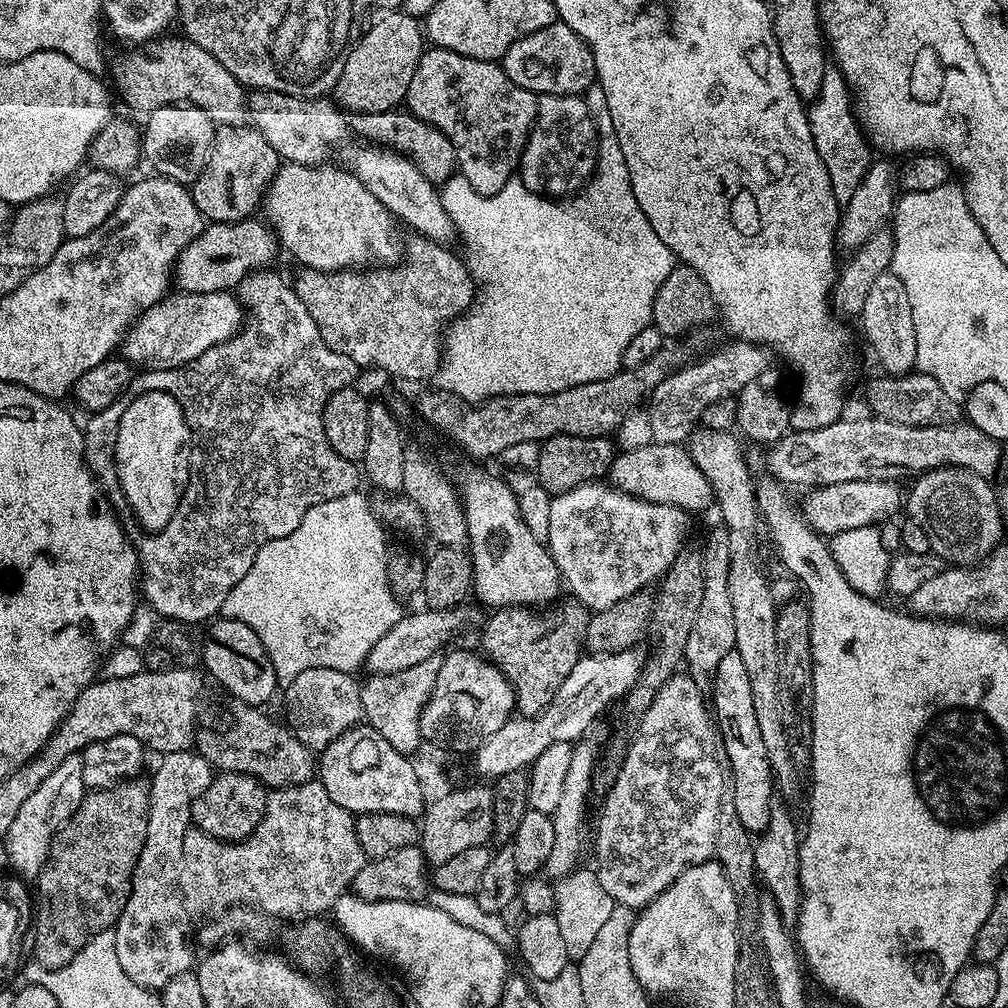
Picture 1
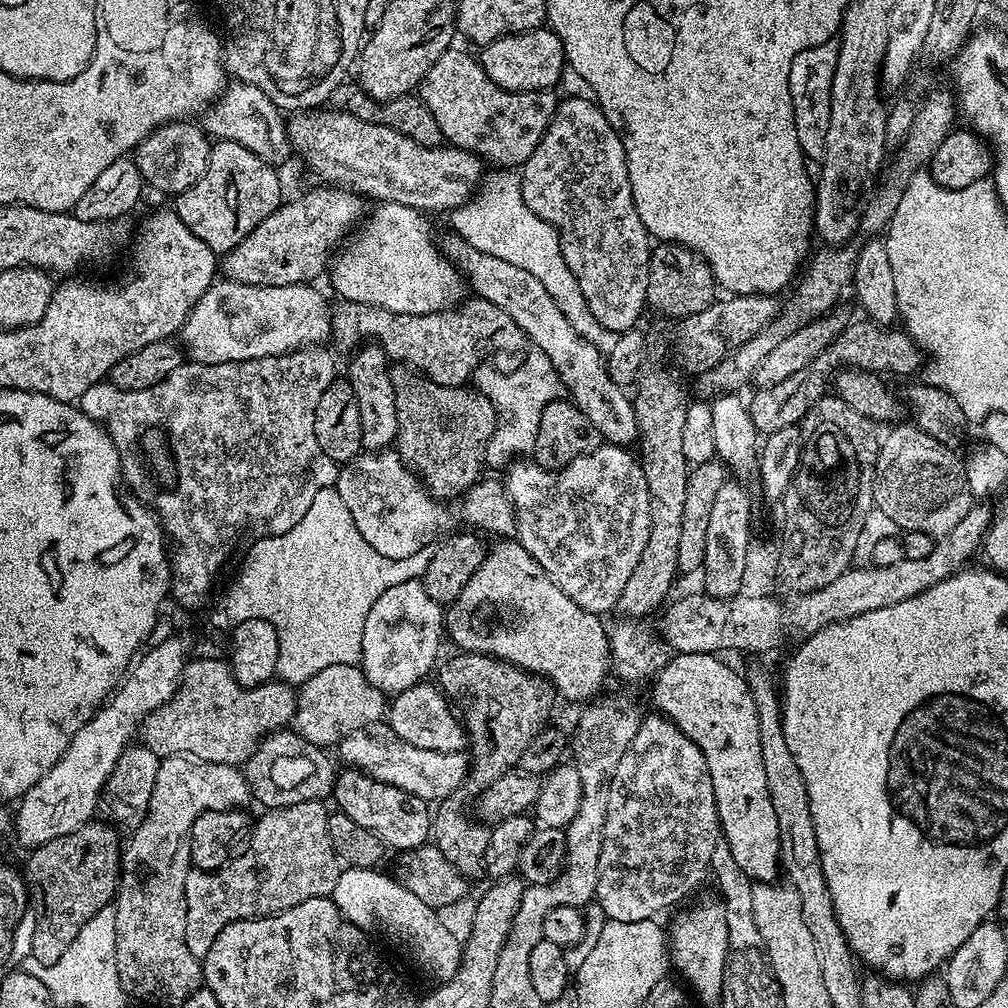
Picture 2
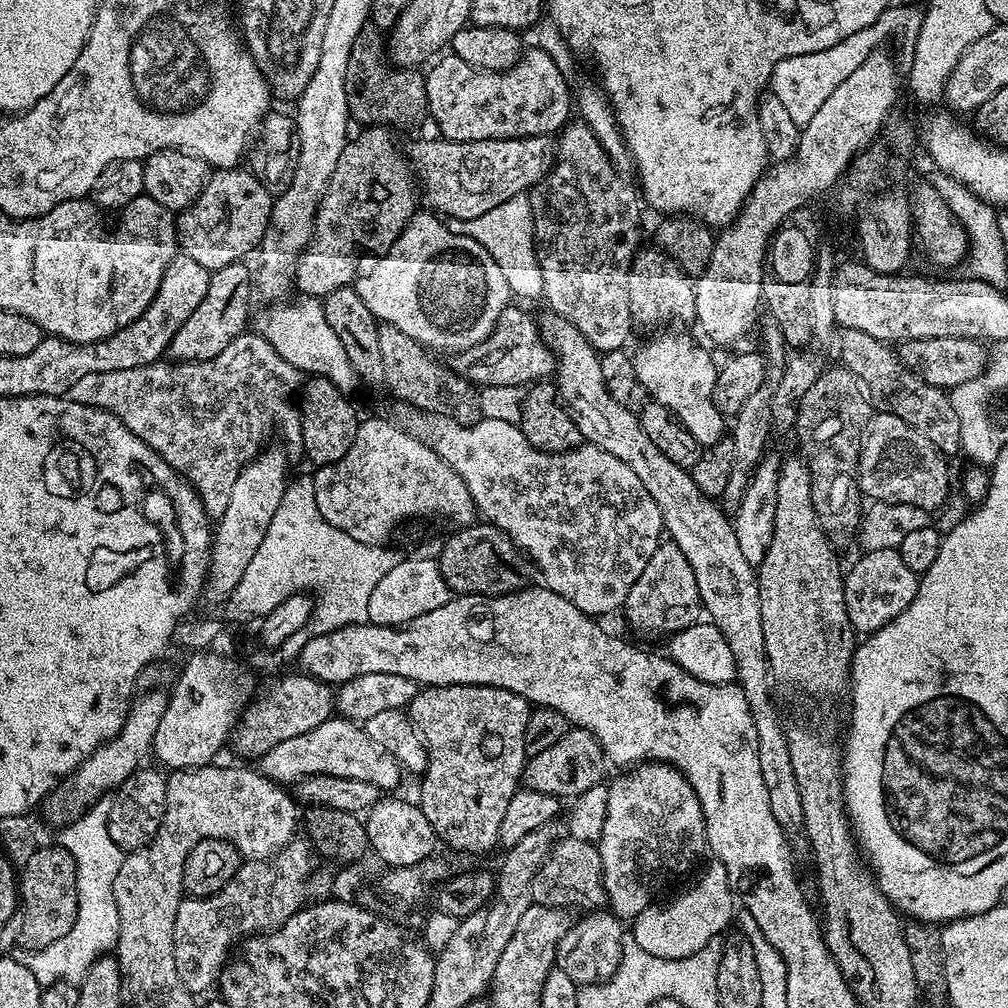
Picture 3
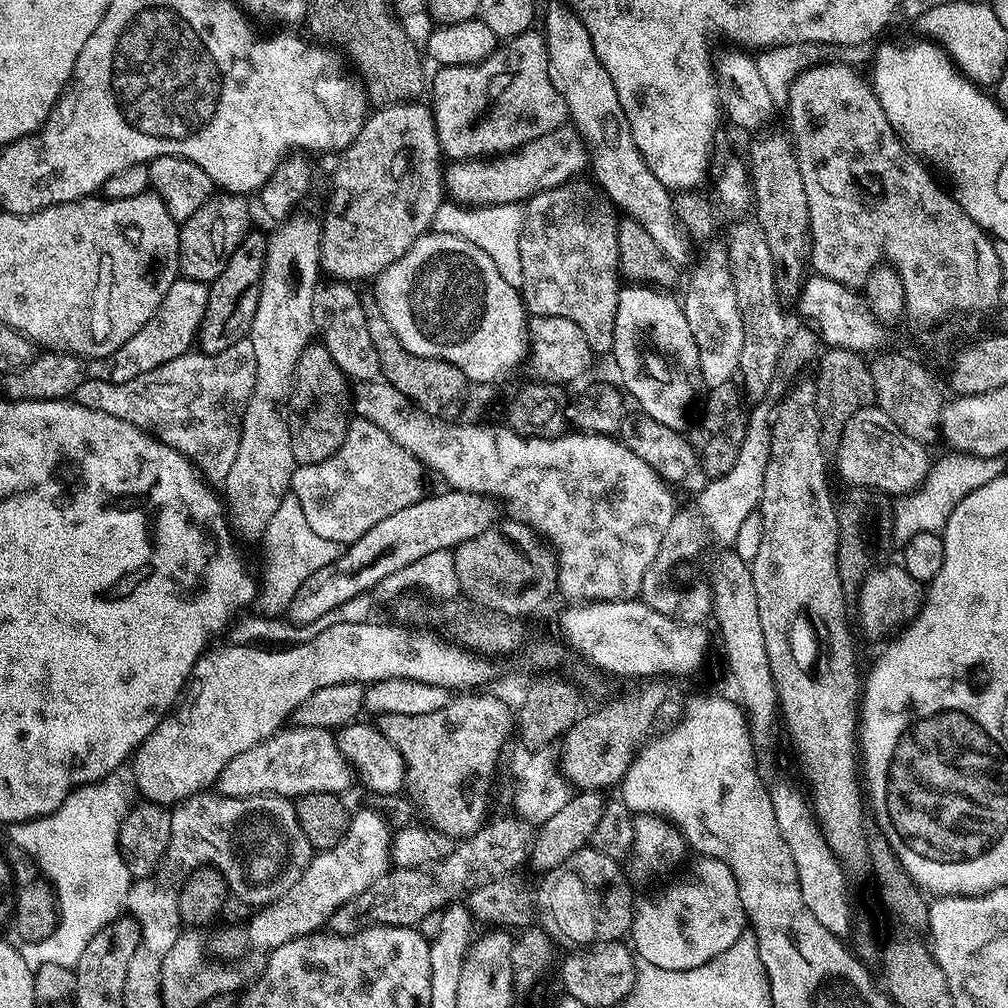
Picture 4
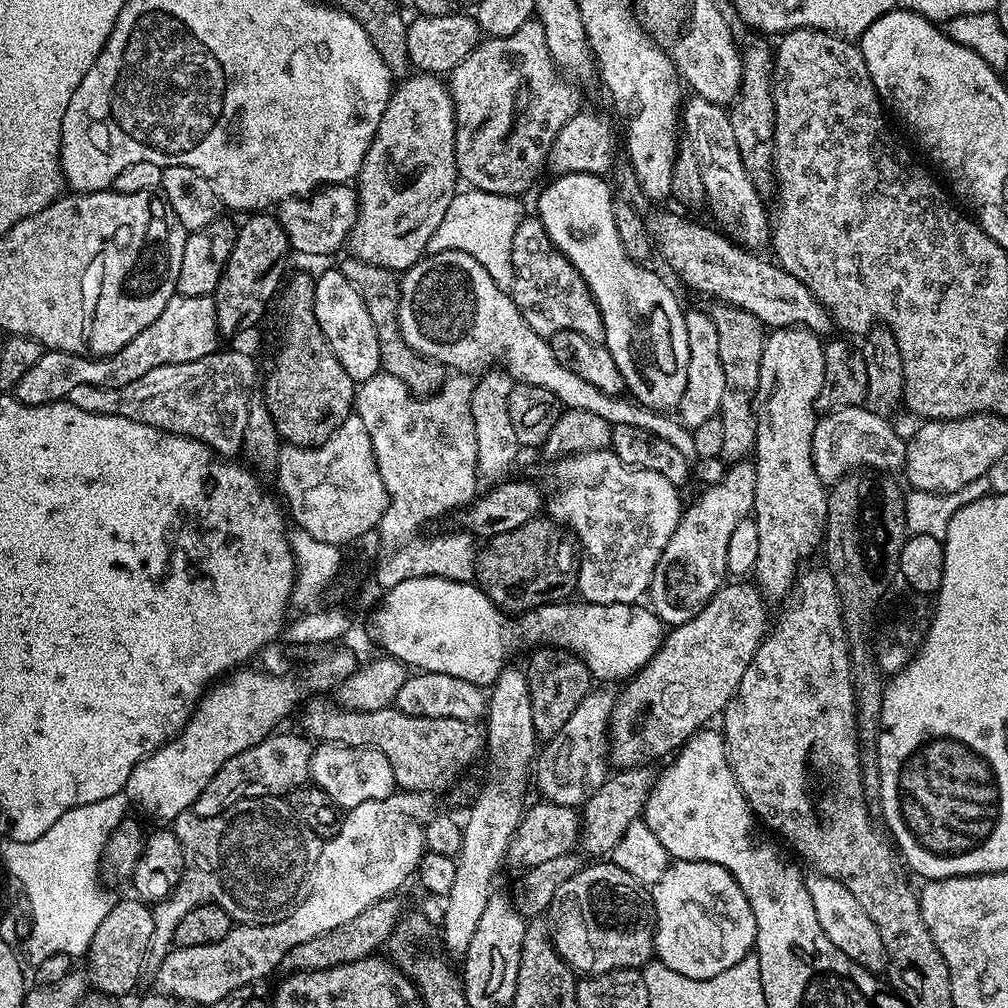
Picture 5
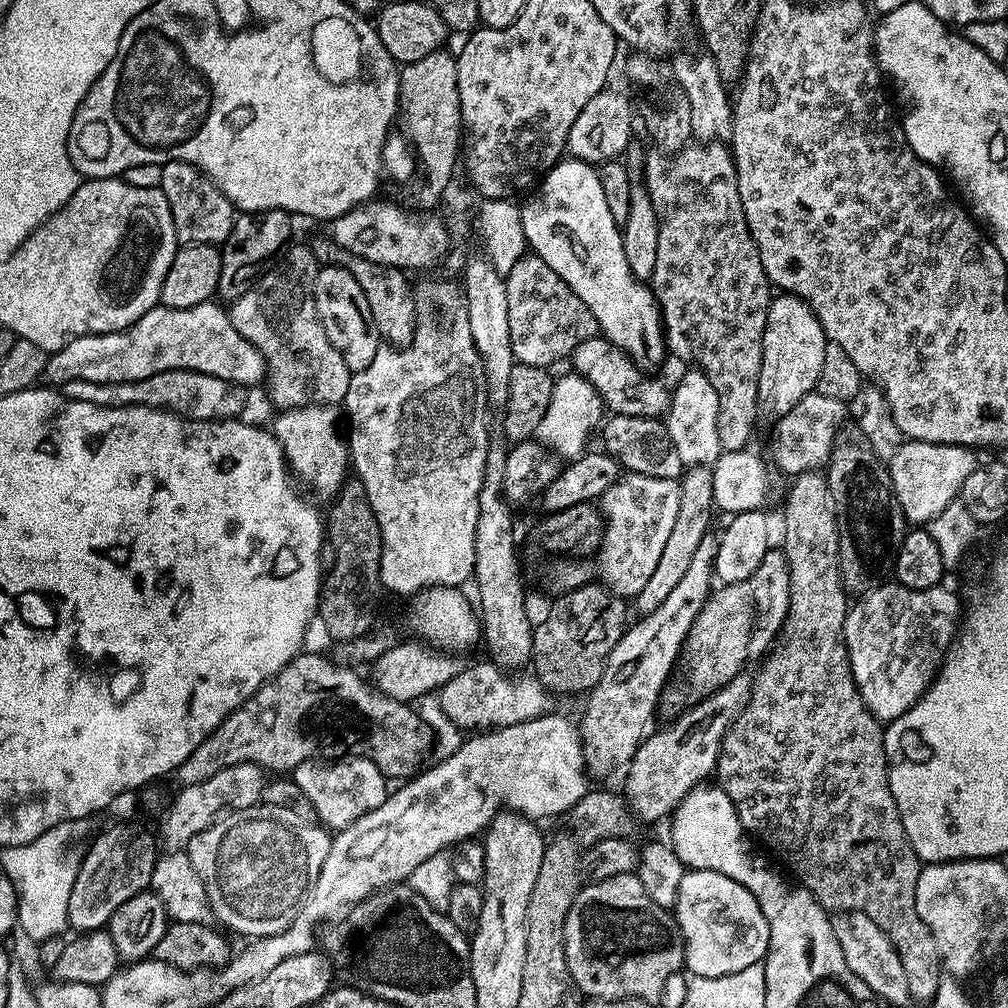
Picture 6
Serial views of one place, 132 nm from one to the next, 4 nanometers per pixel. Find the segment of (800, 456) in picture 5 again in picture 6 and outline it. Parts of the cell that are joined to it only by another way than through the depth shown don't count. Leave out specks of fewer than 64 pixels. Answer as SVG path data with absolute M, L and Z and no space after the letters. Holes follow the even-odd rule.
M780 294L773 299L768 306L762 338L762 370L758 374L758 412L761 417L786 415L803 396L815 389L829 343L814 310L805 300L791 294Z

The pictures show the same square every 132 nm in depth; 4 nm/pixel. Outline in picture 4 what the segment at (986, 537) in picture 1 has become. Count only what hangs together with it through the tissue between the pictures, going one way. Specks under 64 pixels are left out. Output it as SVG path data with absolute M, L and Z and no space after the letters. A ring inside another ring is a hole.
M865 406L851 413L840 432L840 445L836 448L836 468L845 480L845 485L857 488L877 488L893 498L920 487L928 477L929 450L923 443L907 437L899 429L887 423L879 424L881 411L876 406Z

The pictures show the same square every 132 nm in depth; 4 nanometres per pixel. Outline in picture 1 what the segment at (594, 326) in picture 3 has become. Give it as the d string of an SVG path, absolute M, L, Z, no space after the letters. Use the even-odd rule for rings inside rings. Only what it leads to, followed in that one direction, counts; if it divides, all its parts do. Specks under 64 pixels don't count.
M550 94L549 96L540 96L536 101L536 116L532 120L532 129L528 135L528 141L524 147L524 153L520 156L520 166L518 169L518 179L524 183L525 187L531 192L536 192L539 196L547 196L549 198L567 198L580 191L585 184L588 183L592 172L596 168L596 123L592 121L592 115L588 109L587 99L580 96L563 96L562 94Z

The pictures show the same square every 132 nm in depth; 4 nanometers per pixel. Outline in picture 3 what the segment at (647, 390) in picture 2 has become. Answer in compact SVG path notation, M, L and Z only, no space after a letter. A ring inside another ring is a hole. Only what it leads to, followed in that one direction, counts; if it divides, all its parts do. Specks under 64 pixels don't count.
M641 247L630 270L630 314L637 329L660 326L688 326L696 319L696 285L693 277L683 272L661 249Z

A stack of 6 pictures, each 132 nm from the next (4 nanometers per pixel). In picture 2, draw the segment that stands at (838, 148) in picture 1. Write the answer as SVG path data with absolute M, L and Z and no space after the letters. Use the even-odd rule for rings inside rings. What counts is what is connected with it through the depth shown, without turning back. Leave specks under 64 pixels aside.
M835 39L802 50L790 66L790 102L794 106L794 130L798 130L798 146L809 161L819 162L826 150L826 130L830 126L830 98L834 70L838 66L840 45Z

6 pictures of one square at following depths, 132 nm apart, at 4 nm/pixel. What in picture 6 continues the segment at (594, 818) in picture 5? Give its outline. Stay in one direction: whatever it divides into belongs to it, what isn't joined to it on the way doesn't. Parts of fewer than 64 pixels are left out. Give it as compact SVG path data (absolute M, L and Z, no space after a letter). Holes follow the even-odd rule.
M747 671L739 672L726 686L722 686L714 694L710 694L706 699L693 703L685 707L684 711L675 717L676 720L665 732L656 732L645 735L643 742L638 746L638 750L626 765L628 777L624 780L622 795L628 801L628 806L632 810L633 817L637 821L660 820L671 817L676 811L682 798L690 790L705 783L707 776L711 777L716 771L716 763L720 757L720 747L724 741L724 736L728 733L728 728L738 718L738 714L748 704L748 699L752 693L753 677Z

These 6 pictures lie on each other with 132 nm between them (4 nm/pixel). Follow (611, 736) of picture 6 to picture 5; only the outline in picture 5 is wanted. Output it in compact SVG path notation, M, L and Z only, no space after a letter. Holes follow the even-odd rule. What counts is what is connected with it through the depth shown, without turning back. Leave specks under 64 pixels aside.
M589 692L586 698L582 698L578 710L570 714L566 726L562 726L562 730L539 749L534 760L534 788L536 784L547 803L579 809L587 802L590 793L602 786L610 772L606 763L606 745L613 703L613 693Z

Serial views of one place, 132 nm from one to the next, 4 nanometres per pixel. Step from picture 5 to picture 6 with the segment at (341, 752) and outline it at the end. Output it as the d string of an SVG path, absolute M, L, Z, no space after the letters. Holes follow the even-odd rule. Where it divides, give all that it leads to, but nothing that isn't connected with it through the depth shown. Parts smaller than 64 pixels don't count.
M345 755L343 758L332 758L329 764L318 764L315 759L301 762L290 772L290 778L306 794L315 819L329 830L339 830L350 826L362 814L378 810L386 802L390 791L389 781L378 770L378 766L366 755Z

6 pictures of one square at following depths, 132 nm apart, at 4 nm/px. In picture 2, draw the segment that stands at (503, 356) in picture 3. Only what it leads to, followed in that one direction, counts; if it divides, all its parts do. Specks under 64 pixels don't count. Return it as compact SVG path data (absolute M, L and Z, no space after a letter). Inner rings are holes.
M472 298L466 304L459 310L446 312L398 314L375 308L373 304L340 302L332 312L331 339L347 350L355 349L361 342L378 342L389 361L407 362L434 382L459 388L473 379L474 373L483 365L480 363L484 356L490 355L499 344L516 344L522 340L519 326L506 310L498 310L494 302Z

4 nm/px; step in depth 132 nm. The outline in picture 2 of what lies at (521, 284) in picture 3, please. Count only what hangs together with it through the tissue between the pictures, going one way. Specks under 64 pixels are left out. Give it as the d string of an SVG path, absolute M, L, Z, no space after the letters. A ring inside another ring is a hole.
M500 170L497 173L497 176L489 175L462 207L452 209L451 231L470 242L470 246L494 258L503 258L514 266L522 266L522 270L530 270L530 274L534 274L534 278L546 286L546 294L558 302L558 310L566 314L570 326L574 326L578 335L590 341L601 353L607 354L610 346L614 346L617 333L605 330L594 318L594 314L590 314L574 274L562 258L556 228L535 216L524 204L520 193L520 177L515 171Z

